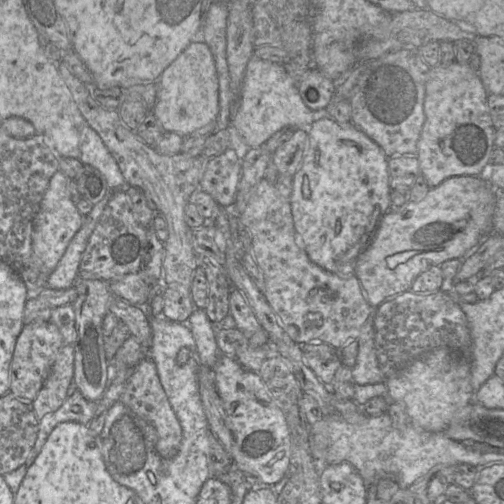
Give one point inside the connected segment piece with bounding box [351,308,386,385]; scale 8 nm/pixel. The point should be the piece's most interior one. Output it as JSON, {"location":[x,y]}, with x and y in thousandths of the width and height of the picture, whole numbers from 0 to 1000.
{"location":[726,734]}

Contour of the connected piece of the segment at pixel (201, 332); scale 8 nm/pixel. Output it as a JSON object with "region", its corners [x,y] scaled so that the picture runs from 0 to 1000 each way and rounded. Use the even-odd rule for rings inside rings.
{"region":[[[387,613],[373,633],[377,651],[389,679],[395,722],[423,730],[438,700],[429,681],[429,645],[411,629],[407,615]]]}

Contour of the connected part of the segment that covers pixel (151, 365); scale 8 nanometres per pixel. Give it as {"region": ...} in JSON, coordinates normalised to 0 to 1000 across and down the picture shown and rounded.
{"region":[[[294,704],[264,730],[238,796],[302,847],[308,889],[323,909],[341,909],[353,899],[361,847],[317,758],[310,722]]]}

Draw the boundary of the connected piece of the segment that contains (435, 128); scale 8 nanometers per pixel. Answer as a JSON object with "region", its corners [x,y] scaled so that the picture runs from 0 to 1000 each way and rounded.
{"region":[[[931,123],[869,127],[851,141],[843,173],[843,240],[825,310],[833,345],[851,373],[897,349],[956,347],[980,290],[982,252],[968,210],[968,183]]]}

